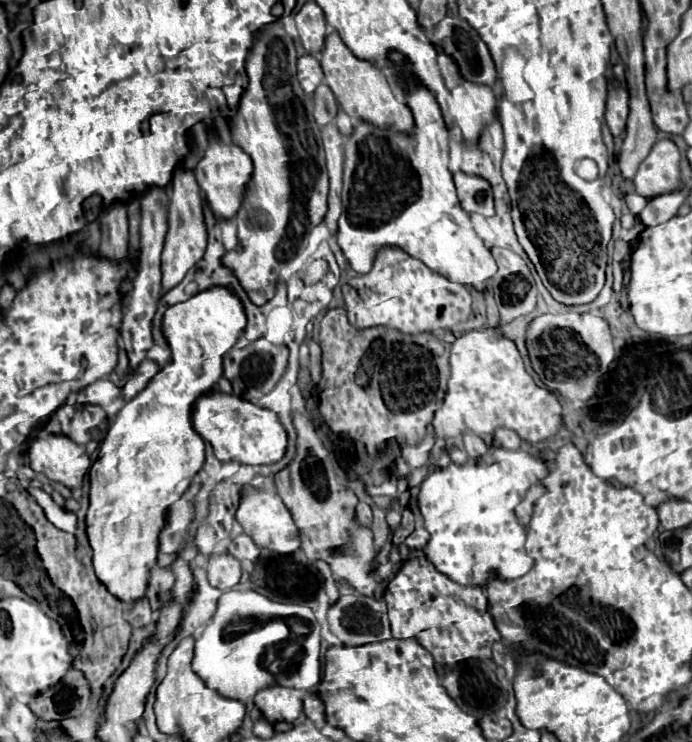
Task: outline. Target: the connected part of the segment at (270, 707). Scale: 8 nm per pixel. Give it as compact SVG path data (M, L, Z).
M272 685L258 691L254 697L254 703L270 723L296 721L298 715L302 713L302 697L304 697L304 691L300 689Z

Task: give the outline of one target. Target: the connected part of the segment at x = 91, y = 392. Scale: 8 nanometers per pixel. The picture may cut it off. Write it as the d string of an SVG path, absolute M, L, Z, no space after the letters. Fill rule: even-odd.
M98 379L78 393L78 403L80 405L90 403L102 407L102 405L110 405L116 397L120 397L120 389L108 379Z

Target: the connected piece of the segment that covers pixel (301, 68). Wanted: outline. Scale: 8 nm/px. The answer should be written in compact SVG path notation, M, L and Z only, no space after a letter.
M304 55L298 59L298 81L300 81L304 93L312 95L322 79L324 79L324 73L320 69L320 63L314 57Z

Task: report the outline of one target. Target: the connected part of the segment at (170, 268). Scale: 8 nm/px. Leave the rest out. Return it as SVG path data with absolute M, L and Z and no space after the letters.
M186 167L176 169L172 179L172 201L170 201L168 225L170 229L162 251L162 293L168 293L172 287L176 287L206 251L206 227L204 227L204 217L200 207L198 183L194 173L188 171Z

